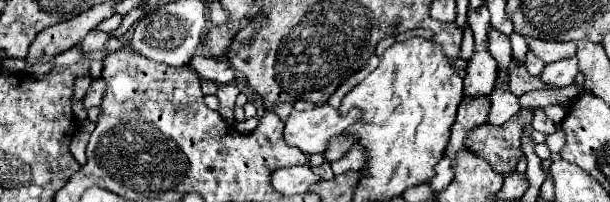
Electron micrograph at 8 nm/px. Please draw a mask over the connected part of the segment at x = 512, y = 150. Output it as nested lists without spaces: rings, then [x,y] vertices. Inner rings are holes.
[[[520,109],[510,121],[506,121],[500,127],[494,125],[480,125],[480,129],[472,129],[468,135],[468,151],[482,157],[496,169],[496,173],[512,173],[516,171],[518,161],[524,157],[520,139],[524,133],[524,127],[532,123],[534,111],[532,109]]]

